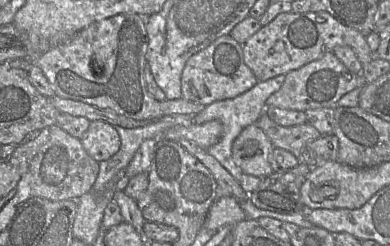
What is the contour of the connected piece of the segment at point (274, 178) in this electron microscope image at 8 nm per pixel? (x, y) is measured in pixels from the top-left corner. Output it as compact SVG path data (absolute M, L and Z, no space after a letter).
M300 163L285 172L273 172L261 178L258 188L249 194L249 200L258 208L282 214L303 214L300 188L312 167Z

